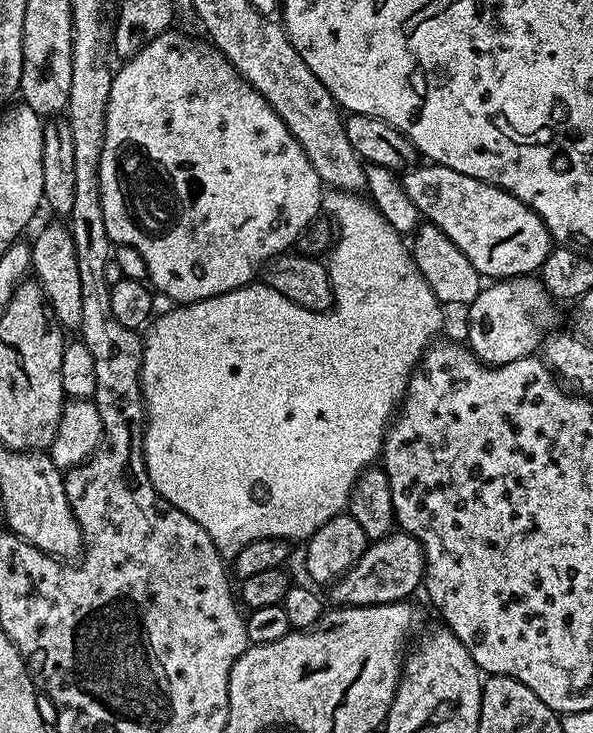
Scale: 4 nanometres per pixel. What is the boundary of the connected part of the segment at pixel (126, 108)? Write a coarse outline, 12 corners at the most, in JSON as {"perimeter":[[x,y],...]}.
{"perimeter":[[211,43],[115,69],[113,245],[177,305],[253,283],[322,212]]}

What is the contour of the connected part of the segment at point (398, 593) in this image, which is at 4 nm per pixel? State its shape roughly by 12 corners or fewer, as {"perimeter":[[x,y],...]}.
{"perimeter":[[407,532],[371,541],[331,585],[335,603],[407,601],[424,551]]}

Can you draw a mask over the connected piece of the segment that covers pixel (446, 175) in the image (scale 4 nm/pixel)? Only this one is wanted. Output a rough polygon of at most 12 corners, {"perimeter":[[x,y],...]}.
{"perimeter":[[445,164],[405,193],[484,278],[539,273],[547,226],[514,194]]}

